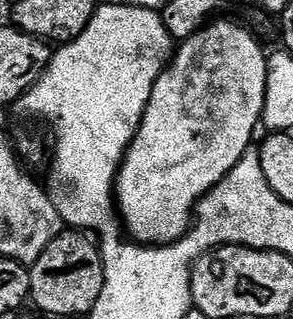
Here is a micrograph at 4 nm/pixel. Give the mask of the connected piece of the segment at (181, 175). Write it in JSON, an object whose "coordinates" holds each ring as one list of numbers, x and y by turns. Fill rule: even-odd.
{"coordinates":[[224,17,216,18,199,28,199,32,182,40,174,52,173,58,166,69,159,73,153,85,153,93,149,97,149,105,143,114,143,120,135,140,131,142,131,148,127,150,127,156,119,166,119,175,115,179,115,198,117,200,117,214,125,228,126,234,136,243,144,245,166,245,176,243,181,236,187,234,193,223,193,208,199,200,212,191,220,181,231,172,241,161,241,157,252,150,251,138,255,135,255,126,260,126,265,105,265,81,267,80,268,52,263,51,261,44,255,40,251,31,246,31,239,23,230,23]]}

